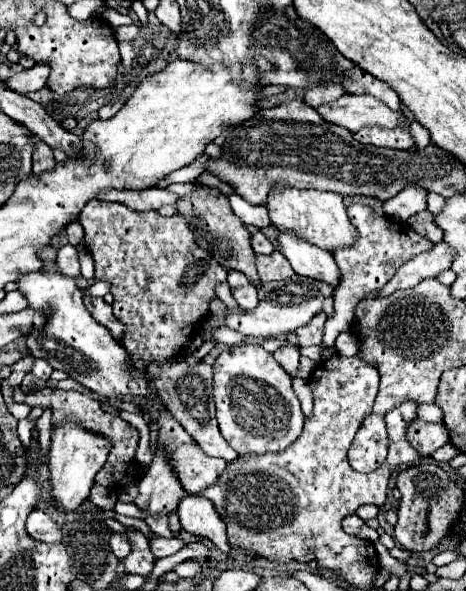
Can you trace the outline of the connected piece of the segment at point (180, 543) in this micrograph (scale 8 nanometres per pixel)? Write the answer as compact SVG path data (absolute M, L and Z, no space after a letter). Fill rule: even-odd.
M153 537L151 539L151 553L157 557L157 559L163 559L163 557L169 557L177 551L181 551L187 543L181 539L181 537L171 537L171 539L163 539L163 537Z

